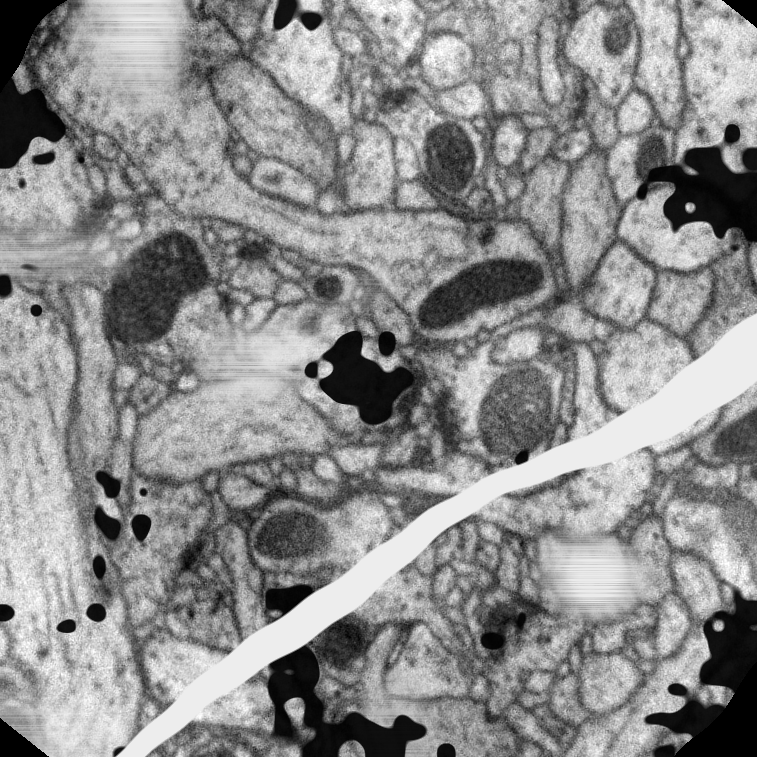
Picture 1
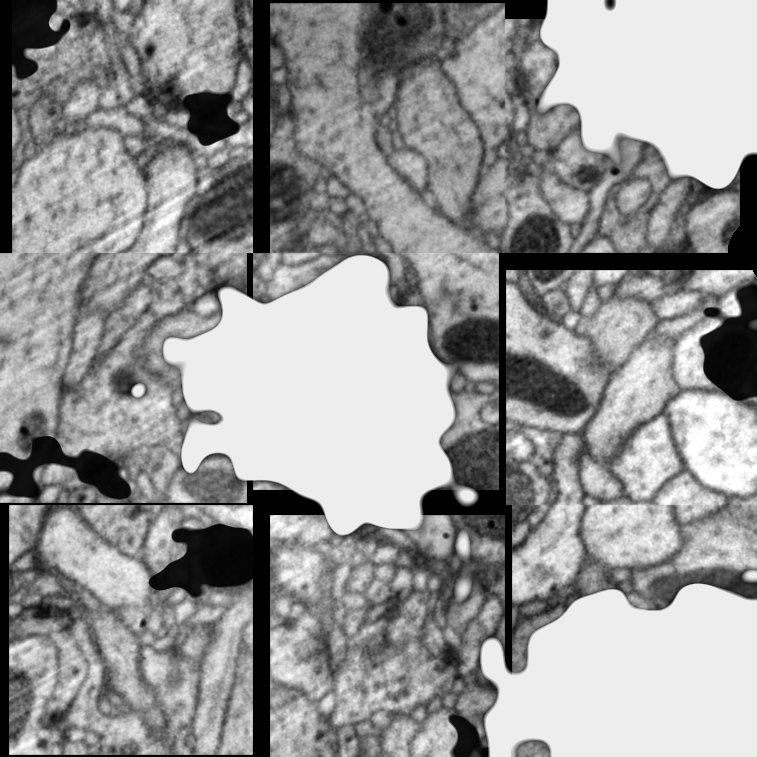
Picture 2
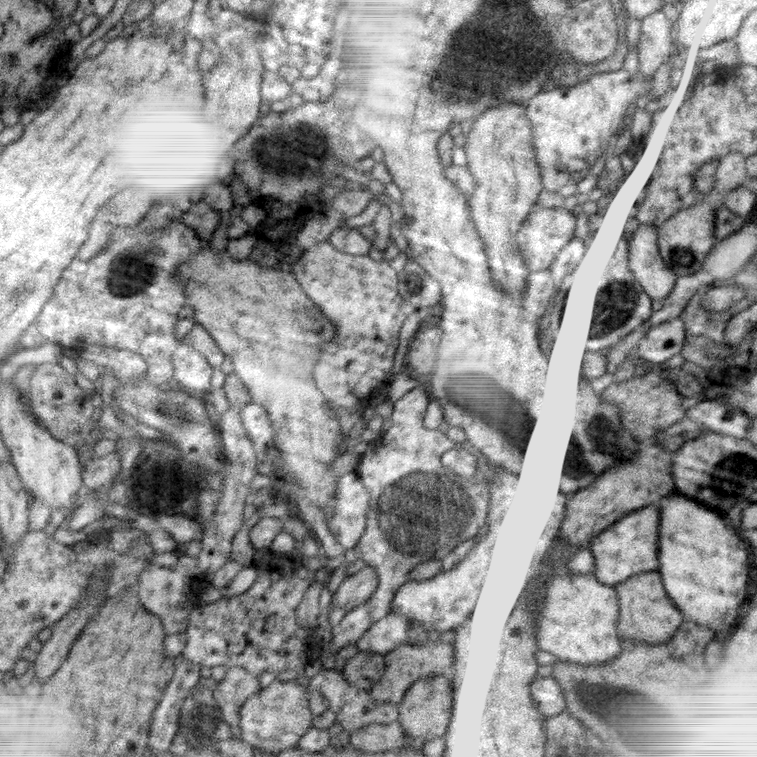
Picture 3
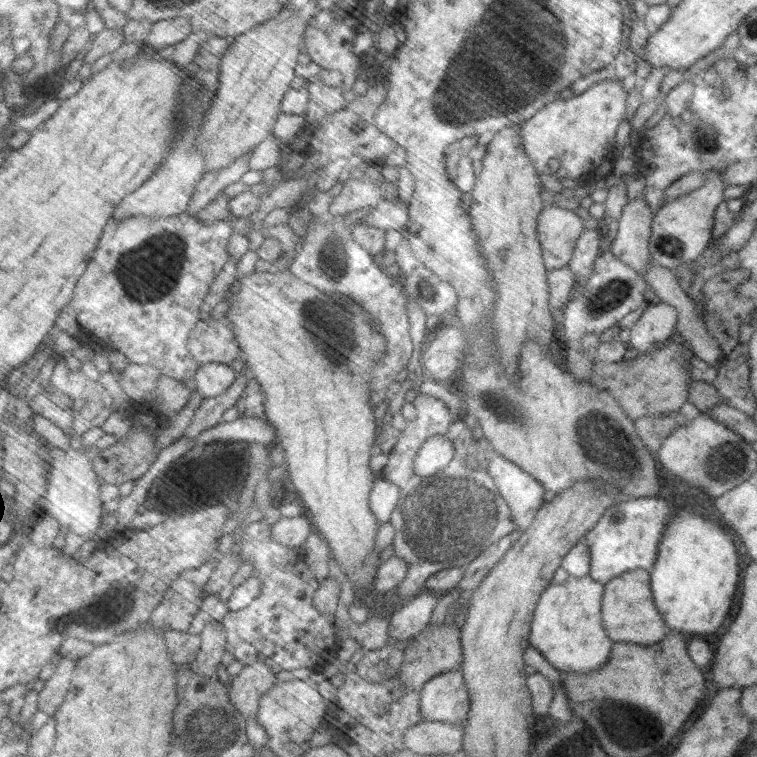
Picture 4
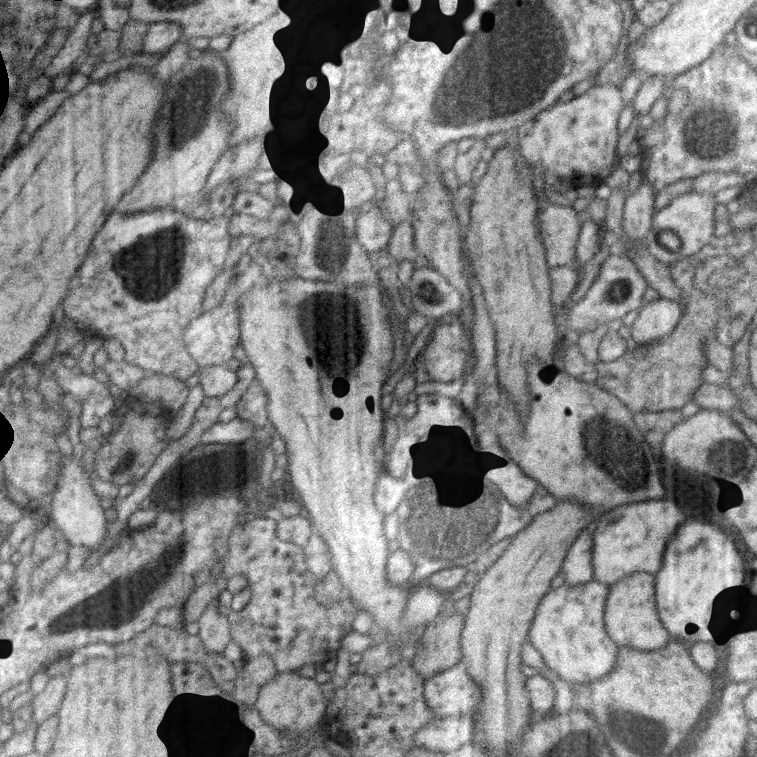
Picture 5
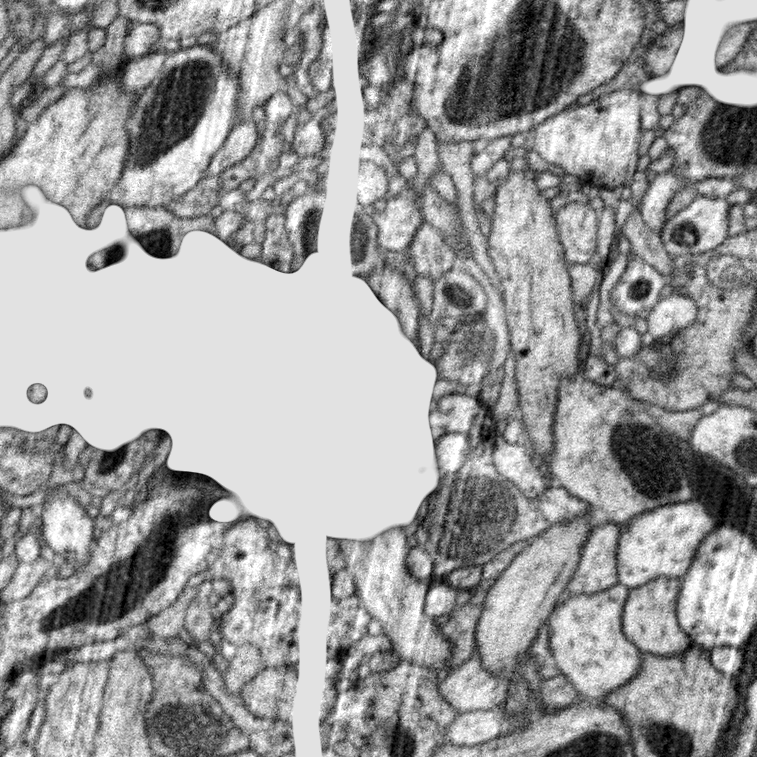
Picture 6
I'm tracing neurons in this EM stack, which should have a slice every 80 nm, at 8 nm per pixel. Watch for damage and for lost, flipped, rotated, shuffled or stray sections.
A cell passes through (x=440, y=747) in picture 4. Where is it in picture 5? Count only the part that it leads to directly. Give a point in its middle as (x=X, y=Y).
(x=444, y=735)

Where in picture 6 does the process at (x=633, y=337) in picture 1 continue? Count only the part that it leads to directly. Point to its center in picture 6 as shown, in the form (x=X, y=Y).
(x=585, y=637)

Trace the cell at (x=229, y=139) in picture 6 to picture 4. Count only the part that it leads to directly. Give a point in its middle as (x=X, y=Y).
(x=211, y=184)

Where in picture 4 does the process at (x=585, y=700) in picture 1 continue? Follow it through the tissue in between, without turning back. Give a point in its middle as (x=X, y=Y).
(x=291, y=711)

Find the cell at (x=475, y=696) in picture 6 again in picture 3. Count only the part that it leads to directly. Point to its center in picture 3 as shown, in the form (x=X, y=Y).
(x=424, y=713)

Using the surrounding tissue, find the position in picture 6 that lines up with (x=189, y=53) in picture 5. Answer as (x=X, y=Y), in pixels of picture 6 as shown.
(x=175, y=53)

